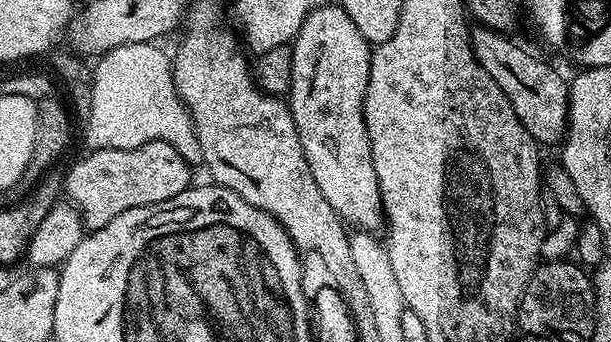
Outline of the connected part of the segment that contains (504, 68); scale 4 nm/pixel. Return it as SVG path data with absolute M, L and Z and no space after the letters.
M474 25L470 27L470 44L476 61L504 89L504 97L512 101L512 109L516 109L516 117L532 133L539 145L563 142L566 124L570 122L570 88L567 80L562 80L558 71L553 71L542 59L537 59L530 51L525 51L518 43L510 40L509 34L495 31L493 27Z

